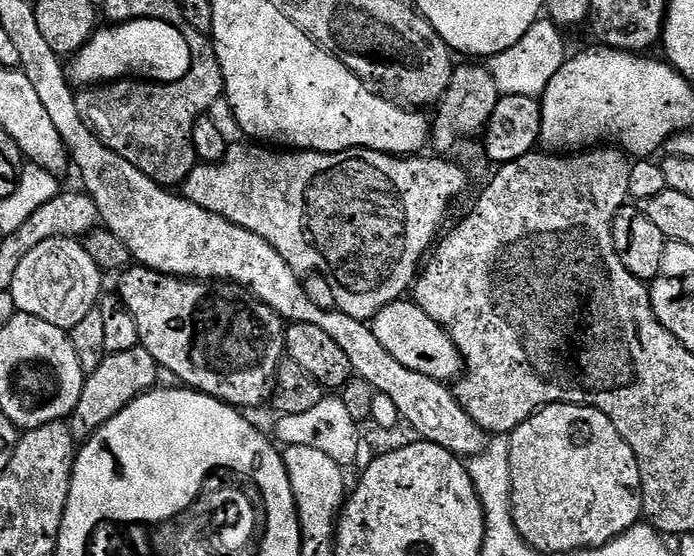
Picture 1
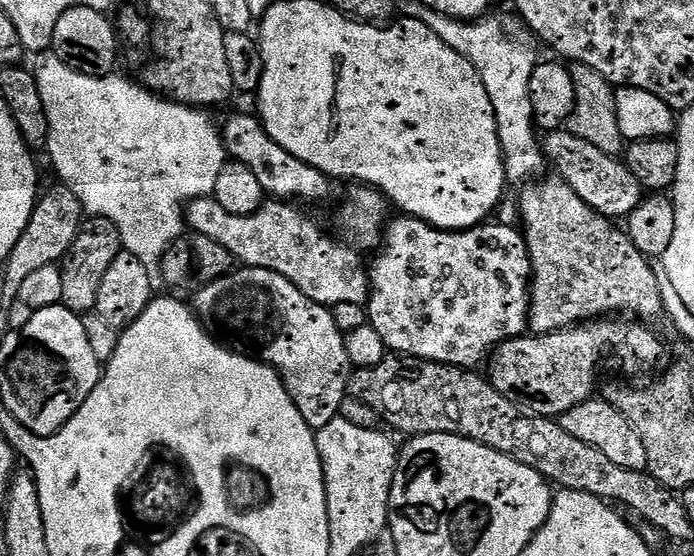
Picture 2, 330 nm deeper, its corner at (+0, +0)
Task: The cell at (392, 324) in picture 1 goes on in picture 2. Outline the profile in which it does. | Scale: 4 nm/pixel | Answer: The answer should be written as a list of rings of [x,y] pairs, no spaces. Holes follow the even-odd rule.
[[[601,318],[578,324],[575,328],[563,328],[557,332],[516,336],[513,340],[499,344],[493,351],[486,364],[487,379],[492,381],[494,390],[510,398],[510,402],[534,410],[534,414],[558,418],[566,410],[589,400],[595,393],[592,391],[596,388],[596,375],[600,372],[600,363],[603,362],[608,348],[620,359],[621,366],[628,372],[659,362],[660,340],[644,324],[647,323],[637,322],[632,318]]]

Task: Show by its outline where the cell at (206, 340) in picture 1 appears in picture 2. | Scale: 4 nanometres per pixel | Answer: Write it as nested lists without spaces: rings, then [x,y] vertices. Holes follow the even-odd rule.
[[[247,266],[237,267],[235,270],[228,273],[224,277],[218,278],[214,282],[210,282],[204,288],[195,293],[196,304],[194,303],[195,311],[198,313],[201,321],[217,337],[225,338],[228,336],[227,343],[233,349],[239,350],[243,355],[251,356],[254,360],[259,360],[262,364],[268,364],[280,376],[280,379],[288,385],[288,393],[292,401],[298,406],[298,410],[302,414],[302,418],[306,418],[306,422],[313,428],[318,430],[322,426],[326,426],[326,422],[334,422],[334,418],[340,414],[340,407],[344,400],[349,399],[348,381],[354,371],[350,358],[346,354],[346,342],[344,341],[345,333],[338,330],[338,326],[332,317],[331,307],[314,302],[310,298],[306,298],[306,294],[302,294],[302,290],[298,290],[298,286],[294,286],[294,282],[290,282],[282,274],[278,274],[274,270],[266,270],[265,268],[250,268]]]

